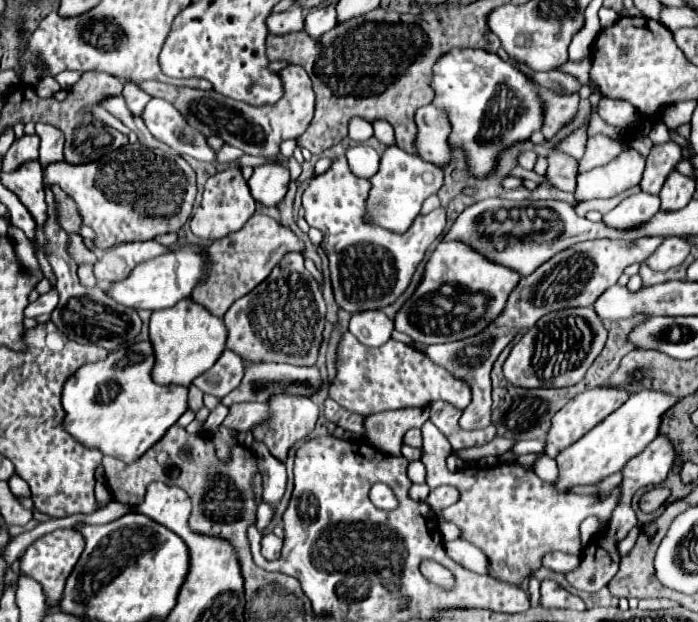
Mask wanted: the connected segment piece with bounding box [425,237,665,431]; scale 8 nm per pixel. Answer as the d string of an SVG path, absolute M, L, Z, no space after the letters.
M641 237L635 241L621 241L621 239L595 239L583 241L565 251L559 251L541 267L537 267L529 277L523 277L515 291L509 295L505 311L479 335L445 345L429 345L425 355L431 357L435 363L451 371L455 377L465 379L471 385L473 401L463 411L459 425L465 431L481 429L491 425L491 367L499 353L511 343L519 329L533 327L543 315L567 307L591 307L597 297L613 287L621 277L623 269L631 263L643 263L661 243L665 237Z

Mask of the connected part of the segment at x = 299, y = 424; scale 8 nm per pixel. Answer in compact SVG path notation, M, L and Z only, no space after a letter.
M287 395L275 397L269 405L271 417L265 425L253 429L253 437L255 441L265 443L275 459L285 463L289 449L315 429L319 407L309 399Z

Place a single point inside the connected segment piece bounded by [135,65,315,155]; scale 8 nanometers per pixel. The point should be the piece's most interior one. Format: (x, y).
(257, 130)

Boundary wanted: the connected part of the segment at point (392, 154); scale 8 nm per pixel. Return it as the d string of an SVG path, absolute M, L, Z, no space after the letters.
M391 145L381 155L381 167L369 181L373 187L367 199L367 219L389 231L405 233L413 219L419 215L423 201L441 189L443 169L423 161L417 155L401 151L397 145Z

